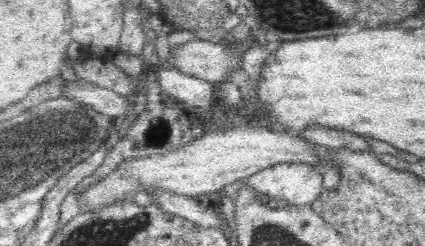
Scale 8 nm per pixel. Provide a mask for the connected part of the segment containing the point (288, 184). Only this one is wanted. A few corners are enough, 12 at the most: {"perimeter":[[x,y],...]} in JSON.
{"perimeter":[[314,163],[272,165],[247,180],[288,206],[312,205],[323,191]]}

